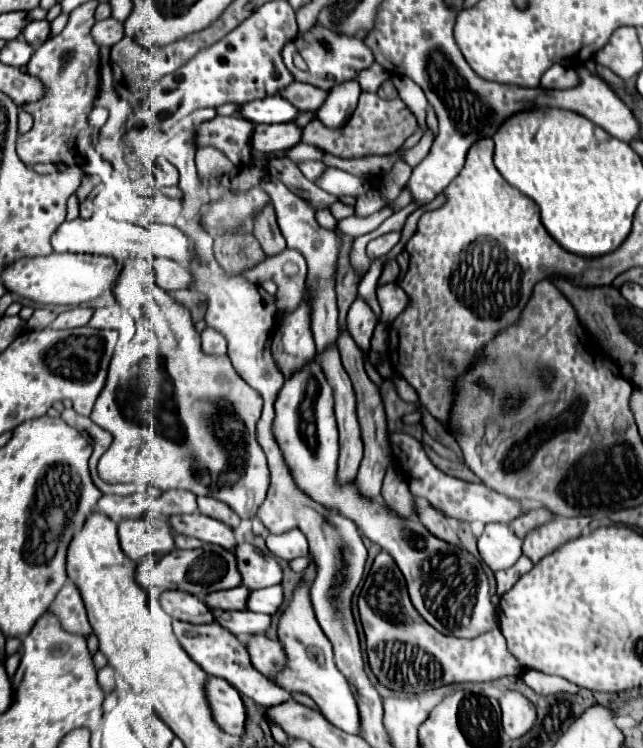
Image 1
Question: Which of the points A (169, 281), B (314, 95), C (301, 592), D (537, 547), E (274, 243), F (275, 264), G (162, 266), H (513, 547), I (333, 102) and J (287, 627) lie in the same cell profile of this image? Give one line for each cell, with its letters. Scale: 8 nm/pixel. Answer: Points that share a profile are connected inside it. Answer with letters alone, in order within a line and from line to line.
A G
B
C J
D
E
F
H
I

